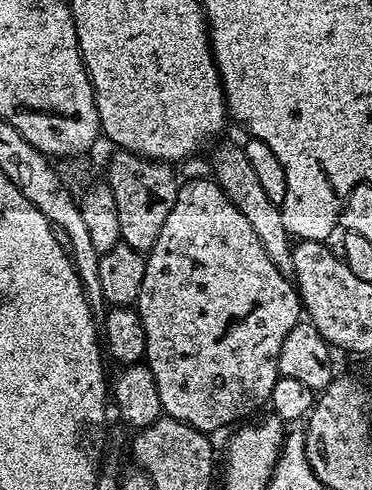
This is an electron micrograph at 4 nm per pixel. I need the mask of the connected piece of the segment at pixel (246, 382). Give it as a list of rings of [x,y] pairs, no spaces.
[[[210,178],[185,181],[179,187],[176,206],[172,206],[156,246],[145,253],[145,258],[144,283],[136,307],[146,335],[144,363],[156,378],[163,413],[207,434],[250,418],[245,416],[269,401],[279,378],[280,346],[284,346],[288,330],[303,319],[297,287],[272,266],[272,258],[264,254],[251,223]]]

